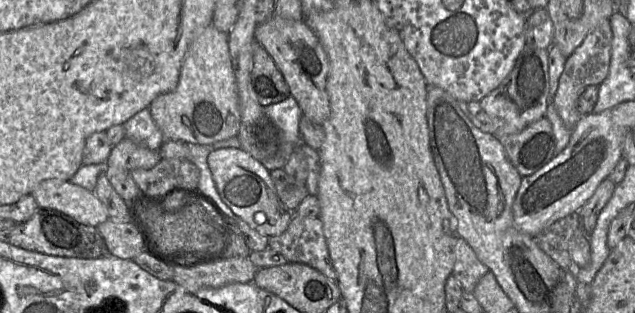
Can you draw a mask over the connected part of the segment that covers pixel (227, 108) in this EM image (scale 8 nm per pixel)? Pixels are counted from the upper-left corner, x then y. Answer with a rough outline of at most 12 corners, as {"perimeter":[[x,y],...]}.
{"perimeter":[[202,30],[148,109],[165,139],[212,145],[241,116],[228,34]]}

